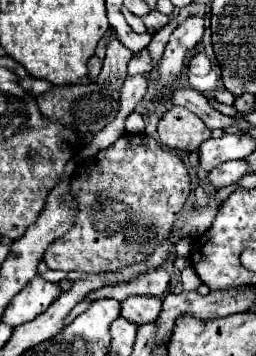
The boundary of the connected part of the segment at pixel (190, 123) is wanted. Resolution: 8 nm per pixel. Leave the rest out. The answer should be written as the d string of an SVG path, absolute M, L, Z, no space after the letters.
M172 106L158 122L160 142L176 150L192 152L204 140L211 138L211 134L206 124L184 106Z

